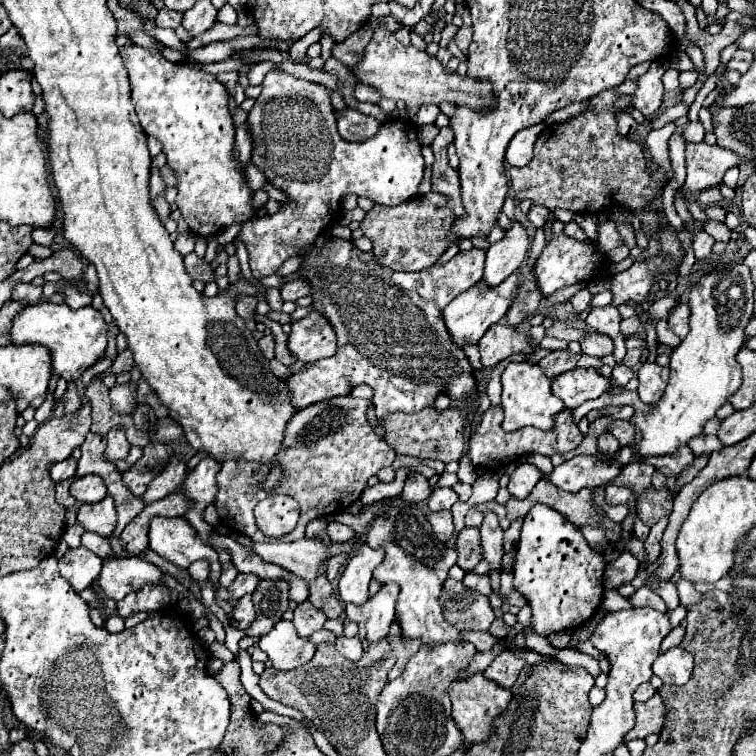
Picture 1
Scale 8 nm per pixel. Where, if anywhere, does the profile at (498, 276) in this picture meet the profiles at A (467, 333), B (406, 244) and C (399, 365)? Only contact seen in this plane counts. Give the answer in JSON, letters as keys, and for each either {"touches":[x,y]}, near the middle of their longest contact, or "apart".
{"A":{"touches":[498,284]},"B":"apart","C":{"touches":[483,266]}}

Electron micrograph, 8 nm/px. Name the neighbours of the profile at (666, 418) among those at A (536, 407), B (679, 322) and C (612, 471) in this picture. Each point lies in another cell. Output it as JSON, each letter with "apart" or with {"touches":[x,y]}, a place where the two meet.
{"A":"apart","B":{"touches":[688,321]},"C":"apart"}

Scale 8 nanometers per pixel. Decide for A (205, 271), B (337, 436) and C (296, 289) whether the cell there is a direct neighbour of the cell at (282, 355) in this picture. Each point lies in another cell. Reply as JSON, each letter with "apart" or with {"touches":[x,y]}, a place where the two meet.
{"A":"apart","B":"apart","C":"apart"}

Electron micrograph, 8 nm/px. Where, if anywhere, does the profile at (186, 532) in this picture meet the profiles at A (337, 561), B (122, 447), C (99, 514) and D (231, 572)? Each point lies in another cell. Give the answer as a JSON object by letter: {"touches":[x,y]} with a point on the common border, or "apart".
{"A":"apart","B":"apart","C":"apart","D":{"touches":[220,575]}}

